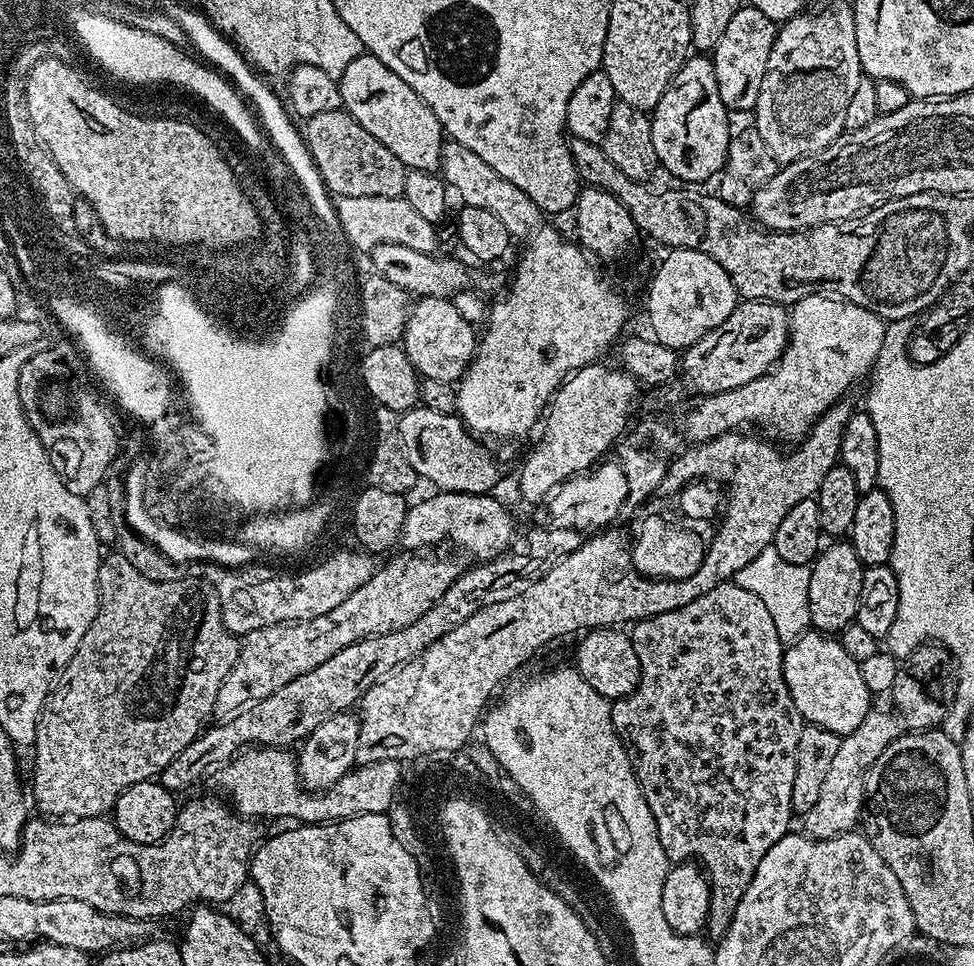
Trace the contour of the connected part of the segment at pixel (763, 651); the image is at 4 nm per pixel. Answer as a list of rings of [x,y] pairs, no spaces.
[[[725,582],[718,586],[714,586],[714,590],[702,594],[702,598],[694,598],[694,602],[690,602],[678,610],[670,610],[666,614],[658,614],[649,620],[635,621],[635,623],[631,625],[630,635],[632,637],[632,645],[634,646],[634,654],[638,654],[638,662],[640,663],[640,681],[638,682],[636,689],[628,696],[623,696],[621,700],[611,701],[612,725],[618,734],[618,738],[624,743],[624,748],[628,752],[629,760],[632,761],[632,770],[636,773],[636,781],[640,784],[642,794],[646,798],[646,806],[650,806],[650,814],[656,823],[658,842],[662,842],[662,850],[666,850],[669,861],[696,861],[702,865],[708,877],[708,885],[710,886],[710,906],[708,907],[706,932],[709,937],[713,936],[712,938],[719,938],[726,934],[726,930],[734,918],[734,910],[738,910],[738,902],[742,902],[742,894],[746,894],[746,886],[750,886],[750,882],[758,870],[758,862],[762,862],[762,858],[766,858],[766,850],[770,850],[770,846],[774,846],[774,842],[778,842],[782,837],[789,835],[790,828],[788,828],[788,823],[791,822],[792,816],[794,817],[794,809],[792,807],[792,783],[794,782],[794,774],[796,773],[798,738],[800,737],[800,731],[804,728],[806,721],[804,717],[801,716],[800,711],[794,706],[794,698],[786,686],[786,678],[784,677],[784,650],[786,644],[785,641],[781,640],[780,635],[778,634],[778,626],[774,626],[774,618],[770,618],[770,610],[766,610],[766,602],[762,602],[762,598],[758,598],[758,594],[750,594],[750,590],[738,586],[735,582]]]

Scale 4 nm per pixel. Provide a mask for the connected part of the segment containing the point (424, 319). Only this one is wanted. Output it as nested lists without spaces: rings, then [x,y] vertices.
[[[422,296],[411,305],[402,347],[423,379],[455,385],[472,363],[477,343],[477,329],[454,310],[451,299]]]

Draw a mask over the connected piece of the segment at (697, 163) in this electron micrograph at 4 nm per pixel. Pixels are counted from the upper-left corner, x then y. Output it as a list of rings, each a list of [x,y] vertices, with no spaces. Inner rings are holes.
[[[692,54],[684,61],[683,66],[674,74],[668,89],[662,94],[658,106],[650,113],[650,123],[654,134],[654,150],[659,167],[664,168],[672,176],[677,176],[677,181],[688,186],[703,185],[703,180],[708,180],[717,175],[723,169],[728,157],[728,119],[730,113],[724,107],[722,98],[718,94],[718,78],[714,74],[714,66],[711,59],[704,54]]]

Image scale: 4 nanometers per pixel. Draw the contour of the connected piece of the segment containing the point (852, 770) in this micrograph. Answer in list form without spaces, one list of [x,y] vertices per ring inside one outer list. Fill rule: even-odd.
[[[869,710],[866,718],[862,718],[862,726],[841,739],[838,754],[834,754],[834,759],[830,761],[830,771],[826,773],[826,783],[822,786],[822,794],[818,794],[818,802],[810,811],[803,813],[803,831],[813,840],[834,838],[853,831],[860,820],[860,812],[862,816],[865,811],[864,780],[868,777],[870,766],[878,762],[878,754],[882,754],[890,742],[902,735],[900,717],[895,711],[876,711]]]

